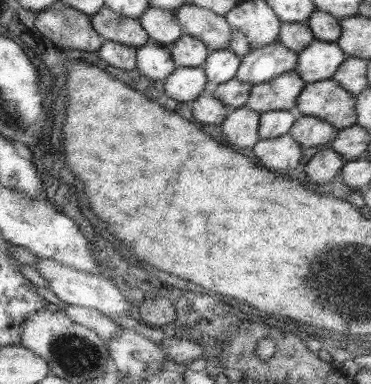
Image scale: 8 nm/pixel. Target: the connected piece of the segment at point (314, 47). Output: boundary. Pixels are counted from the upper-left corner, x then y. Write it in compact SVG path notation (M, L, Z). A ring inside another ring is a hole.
M313 39L308 47L297 53L294 72L305 84L331 79L345 56L336 42Z

